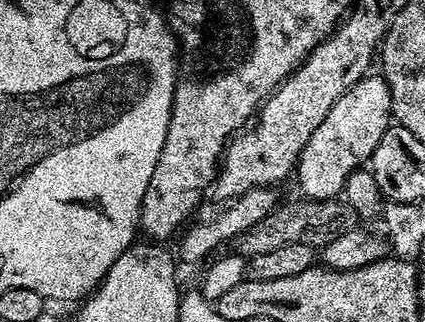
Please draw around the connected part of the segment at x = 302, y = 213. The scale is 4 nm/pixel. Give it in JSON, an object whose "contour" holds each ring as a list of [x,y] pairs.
{"contour":[[[338,199],[299,200],[296,203],[279,204],[262,221],[238,235],[234,243],[235,252],[251,259],[288,244],[308,244],[321,249],[351,226],[352,212],[345,202]]]}

